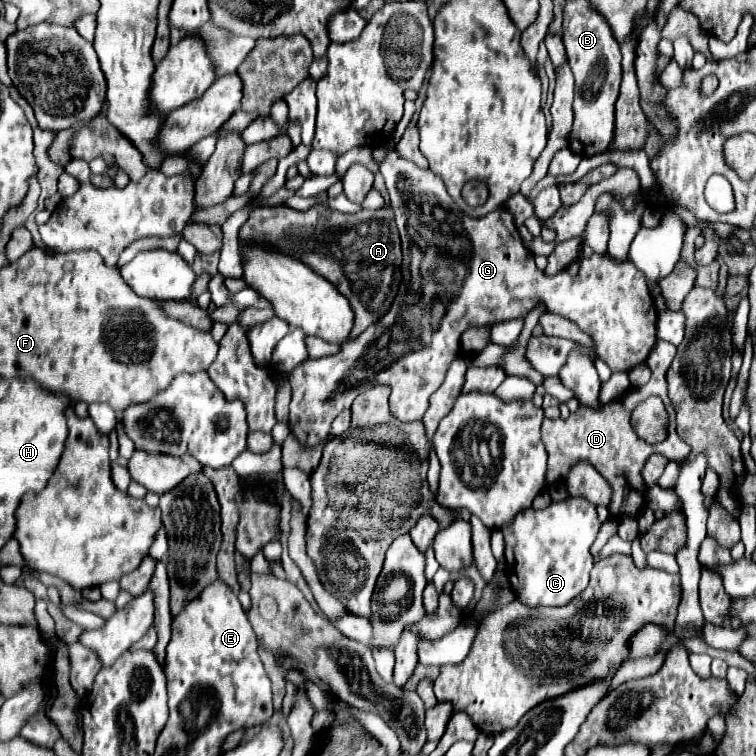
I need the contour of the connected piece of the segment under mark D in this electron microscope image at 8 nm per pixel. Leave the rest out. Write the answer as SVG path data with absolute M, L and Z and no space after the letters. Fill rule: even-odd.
M658 341L656 347L652 349L650 357L648 357L648 365L652 369L652 379L638 387L632 389L628 395L624 395L618 401L612 401L604 407L598 409L590 409L586 405L580 405L576 413L572 413L566 421L562 419L544 419L542 423L542 441L546 445L548 451L548 471L546 471L546 481L552 485L556 481L562 481L568 473L568 469L572 465L576 465L578 461L588 461L596 467L596 471L612 485L614 495L612 495L612 505L610 505L610 513L614 517L620 515L630 515L636 517L642 509L644 509L644 495L642 493L630 493L630 475L638 477L640 469L644 467L646 459L654 453L660 453L669 460L682 463L688 455L690 455L690 445L686 445L678 433L676 433L676 421L674 421L674 405L668 399L668 387L666 387L666 371L670 367L670 361L674 359L676 347L666 343L666 341ZM650 395L658 395L665 404L670 404L670 420L667 428L668 439L656 445L646 443L644 439L640 439L636 435L636 431L630 425L630 415L634 411L634 407L644 401Z

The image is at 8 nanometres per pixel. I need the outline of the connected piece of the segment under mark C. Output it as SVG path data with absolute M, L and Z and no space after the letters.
M584 497L550 503L544 511L526 509L512 525L502 527L506 541L506 577L526 607L562 607L572 603L588 585L592 569L590 547L600 531L596 507Z

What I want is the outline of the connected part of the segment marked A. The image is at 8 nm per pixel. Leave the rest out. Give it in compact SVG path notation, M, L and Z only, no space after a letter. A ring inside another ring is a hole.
M280 205L256 207L246 225L240 229L240 237L242 245L248 241L268 243L328 279L354 309L354 327L348 339L358 337L366 327L374 325L374 321L388 313L402 281L400 237L394 223L394 211L390 207L376 211L362 209L354 215L336 213L324 205L316 205L308 211L294 211ZM320 235L330 235L330 239Z

